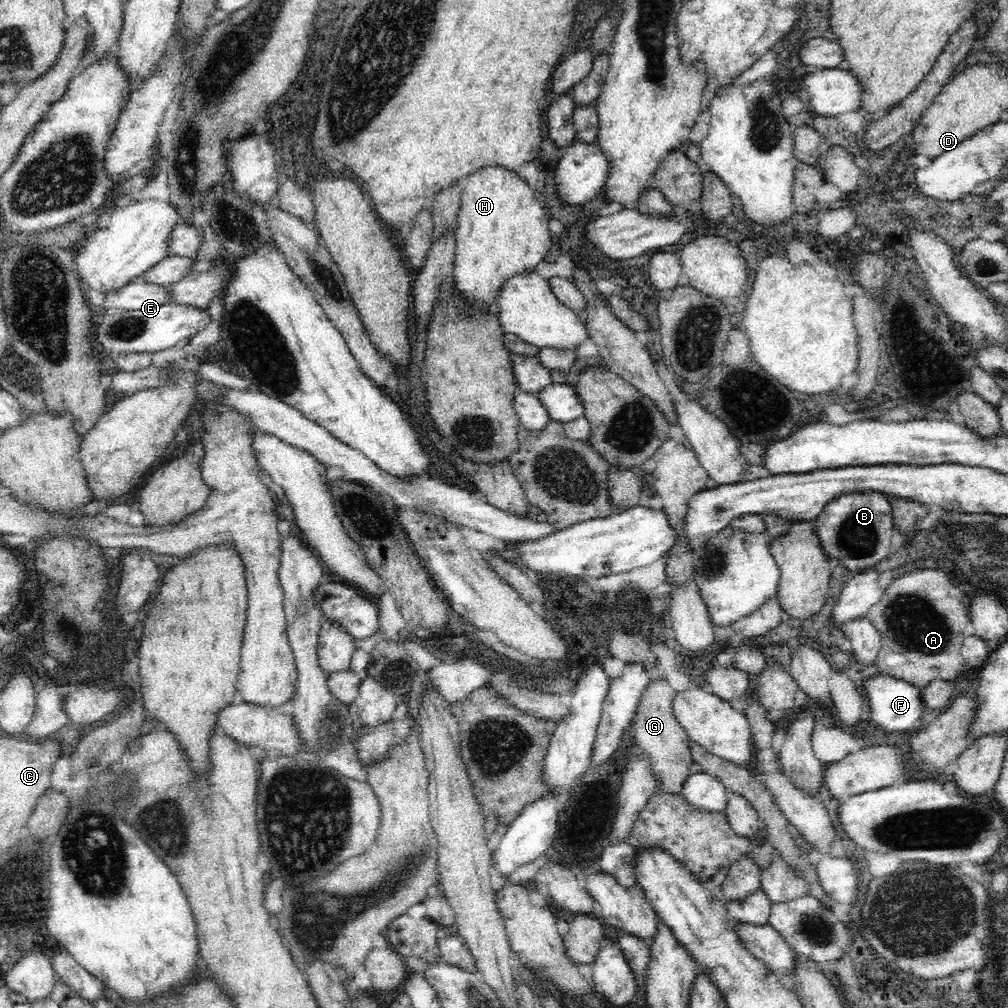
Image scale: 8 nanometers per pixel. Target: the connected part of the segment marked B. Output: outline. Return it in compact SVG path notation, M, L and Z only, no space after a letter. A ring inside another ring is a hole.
M846 491L826 503L817 516L816 535L831 558L836 558L840 566L848 572L863 571L874 567L880 560L890 556L894 517L891 496L880 491Z

